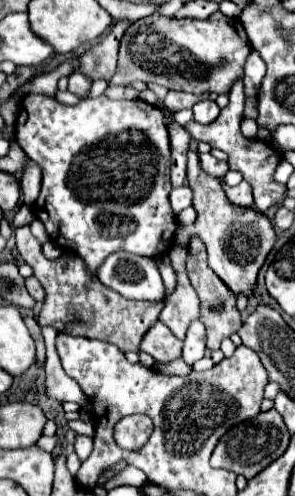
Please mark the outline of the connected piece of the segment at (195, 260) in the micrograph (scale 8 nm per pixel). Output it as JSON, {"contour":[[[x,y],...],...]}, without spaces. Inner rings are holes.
{"contour":[[[200,238],[190,240],[190,246],[188,246],[188,274],[190,274],[192,286],[196,288],[196,292],[200,296],[200,320],[206,324],[208,348],[218,350],[220,342],[224,338],[238,332],[238,328],[242,326],[242,318],[240,318],[240,312],[236,310],[236,296],[220,282],[220,278],[216,278],[216,274],[212,274],[208,262],[206,262],[204,242],[200,242]]]}

